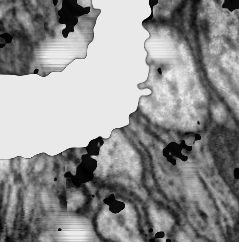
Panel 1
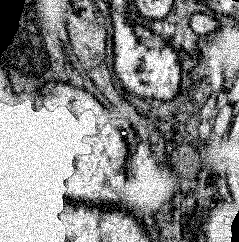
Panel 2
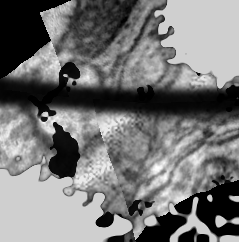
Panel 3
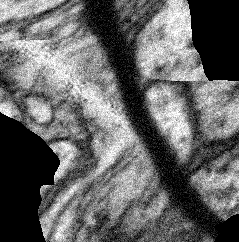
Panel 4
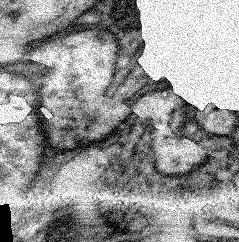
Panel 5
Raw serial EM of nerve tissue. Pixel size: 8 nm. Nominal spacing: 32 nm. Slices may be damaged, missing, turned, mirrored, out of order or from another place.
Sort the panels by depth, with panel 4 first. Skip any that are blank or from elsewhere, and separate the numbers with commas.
4, 2, 5, 3, 1

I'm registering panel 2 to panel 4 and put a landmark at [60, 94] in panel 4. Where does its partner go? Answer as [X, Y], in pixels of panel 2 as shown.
[201, 51]

